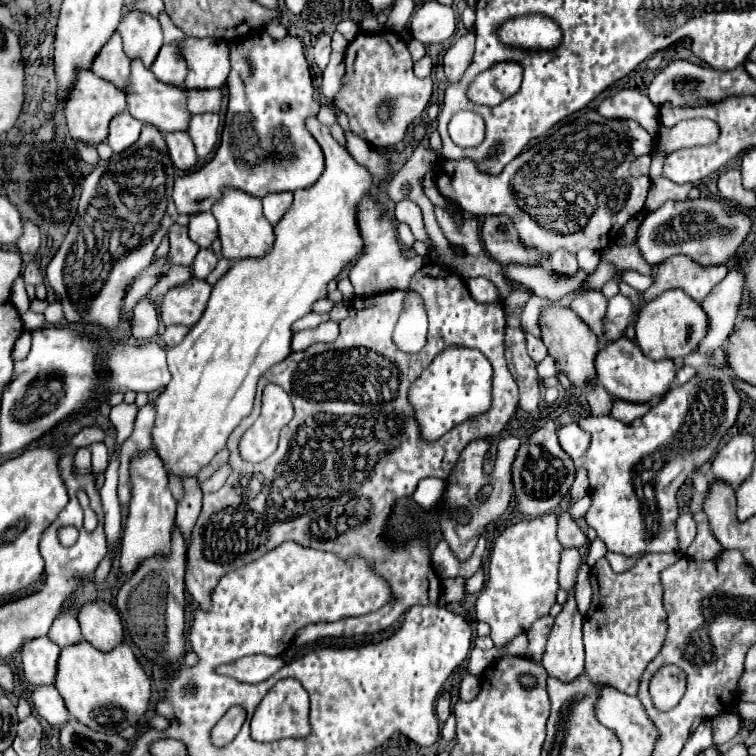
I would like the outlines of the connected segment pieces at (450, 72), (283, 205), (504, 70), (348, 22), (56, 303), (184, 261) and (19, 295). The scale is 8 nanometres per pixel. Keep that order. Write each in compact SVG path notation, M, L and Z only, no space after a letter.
M466 33L443 56L444 72L448 77L460 77L474 55L474 33Z
M284 191L284 193L270 193L262 199L264 205L264 217L274 225L276 221L280 221L280 217L288 211L288 207L292 205L292 193Z
M514 61L498 63L498 101L504 101L506 95L516 93L522 81L522 67Z
M346 19L340 22L340 33L347 38L350 43L359 33L358 23L351 19Z
M56 297L54 301L48 303L46 311L44 311L44 317L48 323L60 323L64 319L64 311L62 311L62 301L60 297Z
M174 223L170 233L168 233L168 239L170 239L170 251L166 255L166 265L162 269L162 275L164 277L172 267L176 265L182 265L182 267L192 267L192 261L198 253L198 245L188 237L188 227L184 225L178 225Z
M18 279L16 285L12 287L12 303L14 303L14 307L18 309L20 315L24 315L24 313L28 311L28 307L30 307L30 299L28 299L28 295L26 295L24 281L22 281L22 279Z

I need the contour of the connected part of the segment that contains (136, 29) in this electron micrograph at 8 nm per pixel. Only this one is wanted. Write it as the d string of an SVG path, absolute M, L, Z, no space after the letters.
M124 11L118 33L124 39L124 51L130 59L140 57L144 65L152 65L162 47L162 29L156 17L146 11Z

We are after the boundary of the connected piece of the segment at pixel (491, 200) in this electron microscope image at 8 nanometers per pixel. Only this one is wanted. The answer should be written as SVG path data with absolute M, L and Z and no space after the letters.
M588 111L570 123L558 127L552 135L542 139L538 145L532 145L516 161L512 161L500 175L482 173L476 166L476 161L464 159L440 159L436 163L436 187L448 201L460 205L462 211L488 217L506 213L516 221L516 229L520 239L526 245L538 247L542 253L552 253L560 247L570 253L578 253L580 249L606 249L610 247L620 229L644 209L646 195L650 189L650 177L632 177L630 163L652 151L652 137L646 129L632 119L604 119L598 111Z

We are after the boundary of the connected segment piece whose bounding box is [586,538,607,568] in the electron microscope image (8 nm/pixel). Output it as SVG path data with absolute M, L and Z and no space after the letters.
M596 538L590 543L589 552L586 563L592 568L598 559L604 557L607 553L607 548L603 541Z

